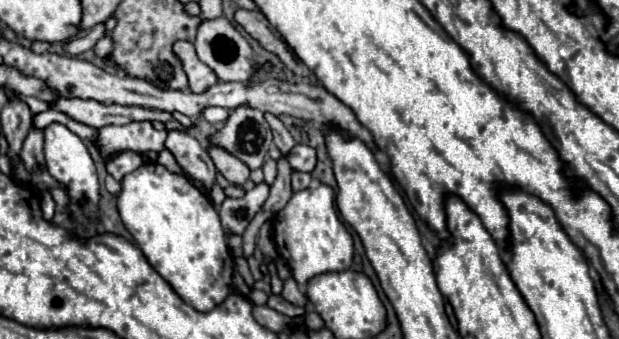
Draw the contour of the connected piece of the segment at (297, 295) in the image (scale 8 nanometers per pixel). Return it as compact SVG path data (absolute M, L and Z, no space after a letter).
M292 276L284 280L282 296L284 296L288 302L296 304L296 306L306 306L306 304L308 304L308 298L306 298L306 294L300 290L300 286L296 284L296 280L294 280Z

